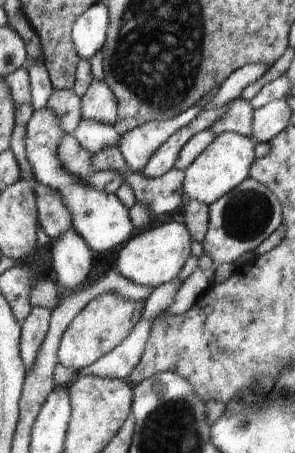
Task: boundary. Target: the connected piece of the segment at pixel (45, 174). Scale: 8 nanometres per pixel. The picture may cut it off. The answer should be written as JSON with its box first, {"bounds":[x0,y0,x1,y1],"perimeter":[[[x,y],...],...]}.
{"bounds":[28,108,135,251],"perimeter":[[[51,108],[39,109],[28,128],[28,157],[38,181],[60,193],[74,214],[74,229],[79,232],[94,251],[111,251],[135,238],[131,208],[115,193],[98,191],[85,184],[83,177],[75,176],[64,167],[60,146],[69,133],[64,131],[60,116]]]}

